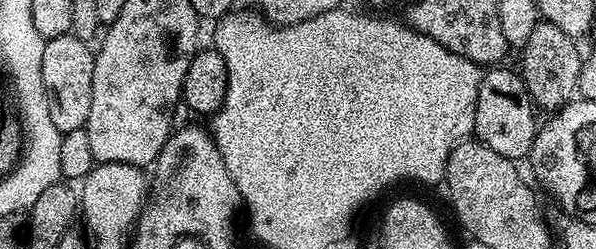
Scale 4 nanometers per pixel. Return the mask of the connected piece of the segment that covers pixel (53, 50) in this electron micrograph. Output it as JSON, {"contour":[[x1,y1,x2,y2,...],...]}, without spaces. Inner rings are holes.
{"contour":[[72,32,46,39,40,72,52,112,52,124,56,124,56,128,63,135,83,129,88,120,88,111,92,109,94,55,95,51,88,43,77,38]]}

